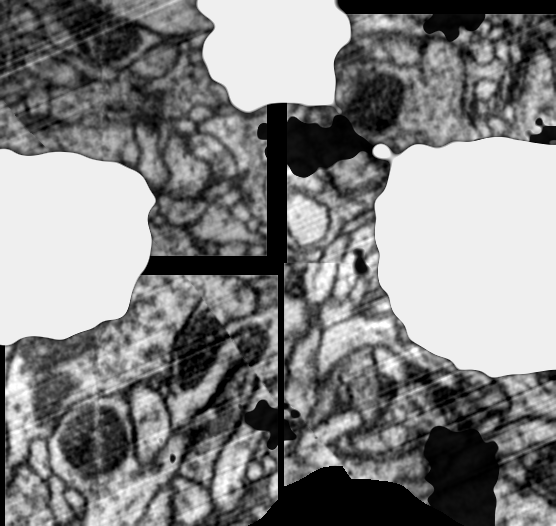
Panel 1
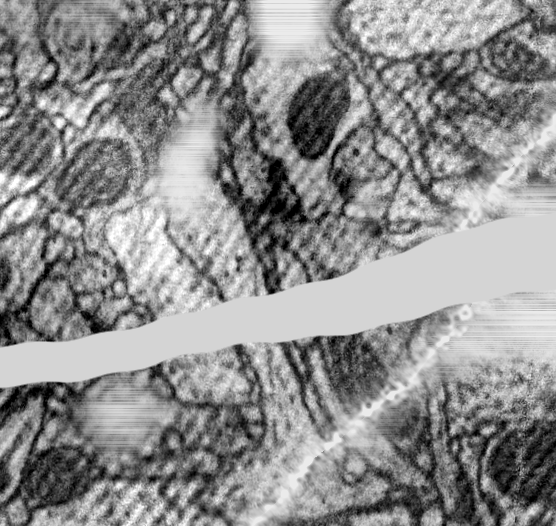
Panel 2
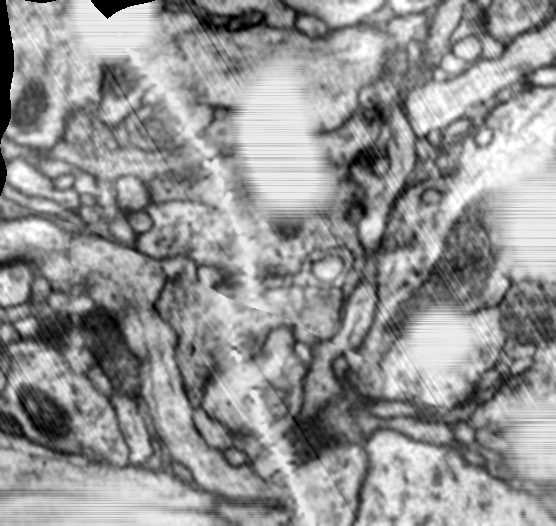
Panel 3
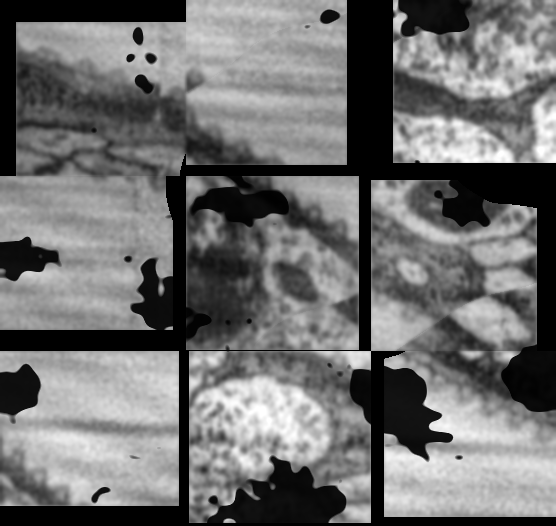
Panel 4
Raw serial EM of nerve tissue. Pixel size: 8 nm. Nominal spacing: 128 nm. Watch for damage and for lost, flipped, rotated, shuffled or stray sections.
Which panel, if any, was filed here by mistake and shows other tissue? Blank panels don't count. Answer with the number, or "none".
4

